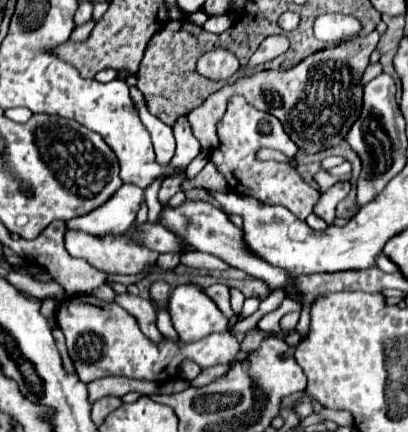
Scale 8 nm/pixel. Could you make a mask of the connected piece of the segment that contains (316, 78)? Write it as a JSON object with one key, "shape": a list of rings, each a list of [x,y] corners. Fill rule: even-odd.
{"shape":[[[373,30],[367,36],[355,36],[333,48],[319,50],[307,56],[305,60],[301,60],[297,66],[291,66],[287,70],[261,70],[261,72],[255,72],[253,76],[239,78],[237,82],[227,84],[221,90],[213,92],[201,106],[197,106],[193,112],[187,114],[193,128],[193,136],[199,138],[203,152],[189,164],[187,178],[190,181],[182,183],[182,190],[186,192],[197,187],[211,188],[209,194],[213,198],[219,198],[217,196],[219,192],[227,192],[227,180],[215,170],[215,164],[209,162],[209,152],[211,152],[211,144],[215,144],[217,124],[223,118],[227,100],[233,94],[245,96],[257,110],[269,112],[275,118],[279,118],[285,132],[291,136],[291,140],[297,144],[299,150],[315,154],[325,148],[333,148],[341,144],[341,140],[347,136],[349,128],[361,114],[361,104],[363,104],[361,76],[365,68],[369,66],[369,56],[375,50],[377,42],[379,42],[379,32]],[[357,108],[359,108],[359,114],[357,114]],[[197,172],[199,176],[195,178]]]}

